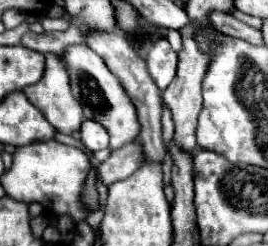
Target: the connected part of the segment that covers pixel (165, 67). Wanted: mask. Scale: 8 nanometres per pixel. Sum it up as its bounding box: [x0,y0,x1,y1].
[146,39,178,91]

